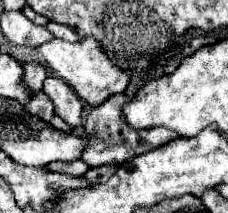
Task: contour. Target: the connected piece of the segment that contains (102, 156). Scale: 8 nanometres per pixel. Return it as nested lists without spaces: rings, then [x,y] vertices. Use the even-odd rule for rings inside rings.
[[[111,95],[109,99],[105,99],[101,105],[93,107],[91,113],[87,115],[85,119],[85,129],[87,133],[93,133],[95,137],[95,143],[87,145],[81,159],[89,165],[89,167],[101,167],[101,165],[107,165],[107,163],[113,163],[113,165],[121,165],[129,159],[133,159],[135,155],[141,155],[141,153],[147,153],[159,145],[165,145],[167,141],[173,141],[175,139],[175,133],[173,131],[167,131],[165,127],[155,127],[155,129],[147,129],[147,131],[135,131],[131,129],[123,117],[121,117],[121,107],[129,101],[127,95]]]

